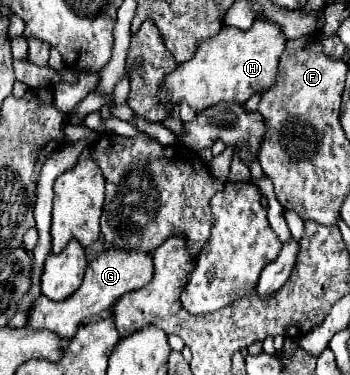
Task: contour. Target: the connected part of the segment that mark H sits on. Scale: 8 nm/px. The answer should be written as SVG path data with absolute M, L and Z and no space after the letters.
M257 18L249 30L225 26L217 36L201 44L189 62L179 64L177 70L167 76L159 98L169 108L175 108L177 102L183 100L195 112L219 102L245 104L253 94L267 92L275 86L277 64L285 50L285 42L287 38L281 26L267 18Z

